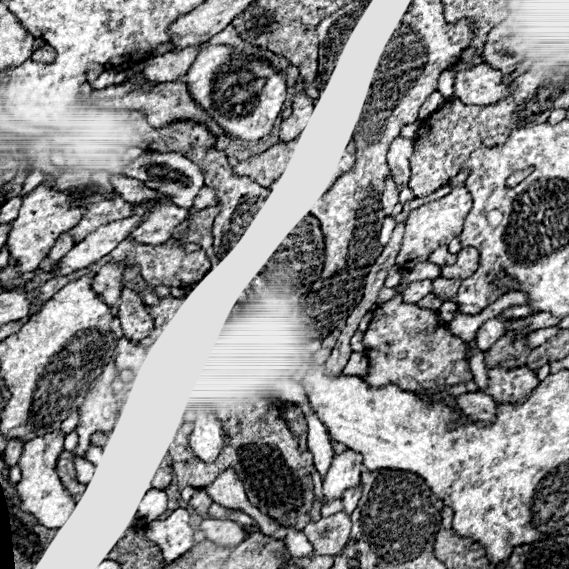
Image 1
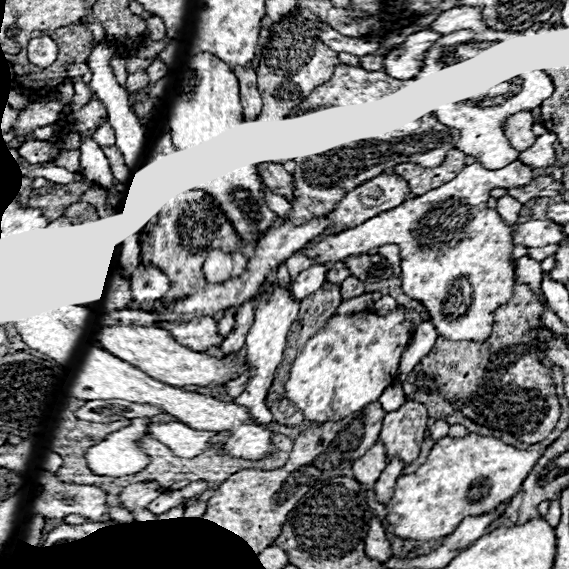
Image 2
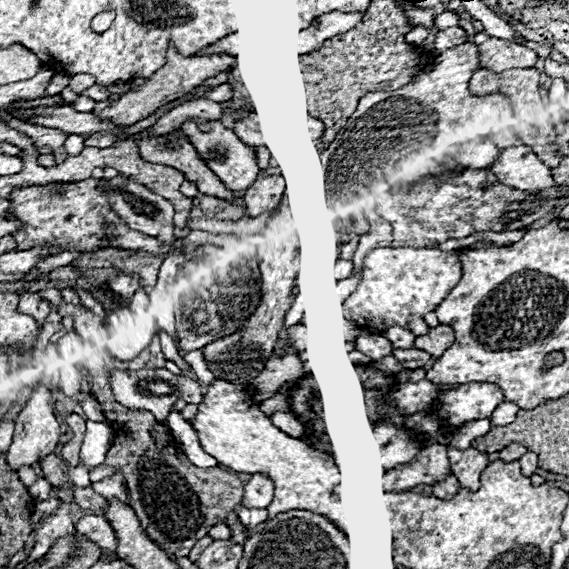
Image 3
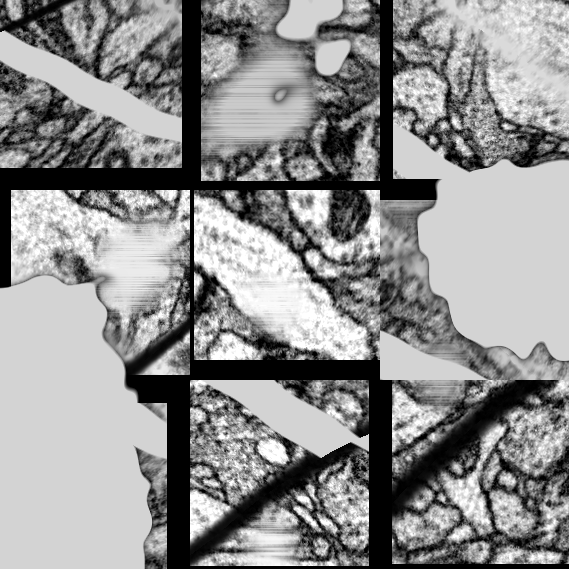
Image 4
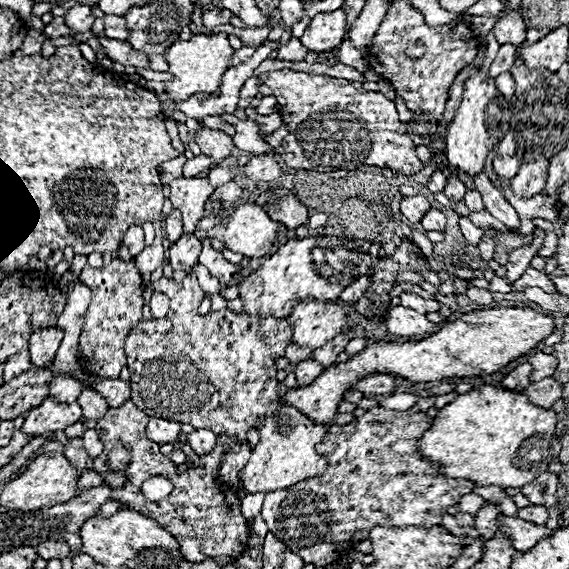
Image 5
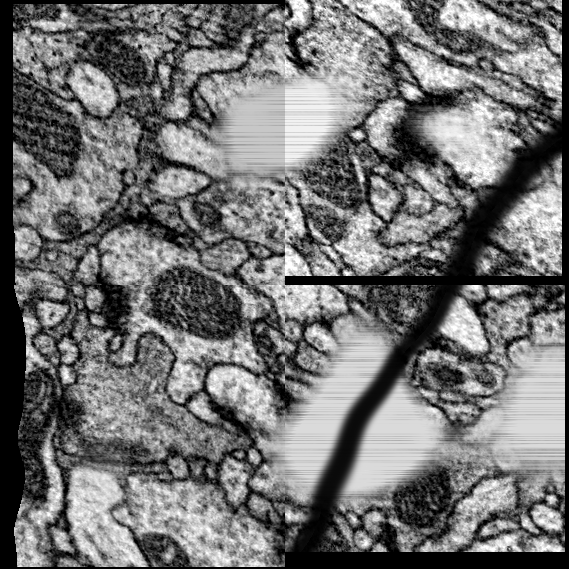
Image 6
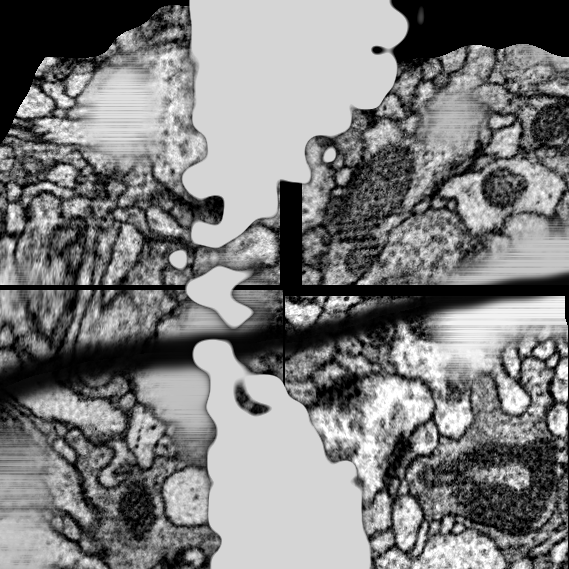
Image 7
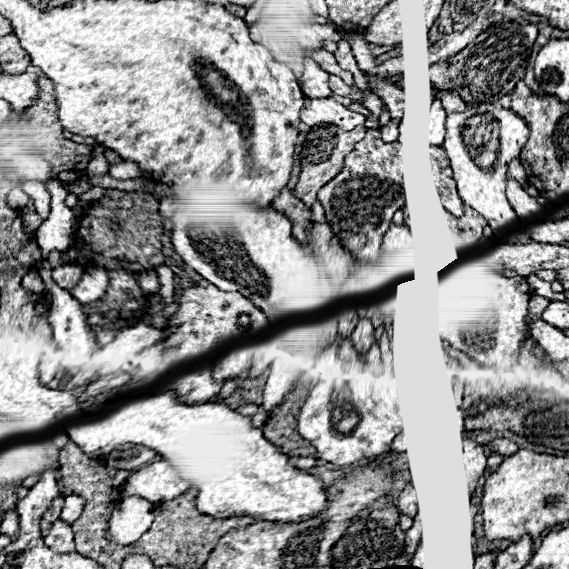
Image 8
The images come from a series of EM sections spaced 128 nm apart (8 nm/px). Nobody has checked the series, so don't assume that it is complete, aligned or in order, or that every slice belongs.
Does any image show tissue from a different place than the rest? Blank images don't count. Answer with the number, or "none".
5

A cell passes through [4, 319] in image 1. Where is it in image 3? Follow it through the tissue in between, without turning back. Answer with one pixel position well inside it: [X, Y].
[21, 262]

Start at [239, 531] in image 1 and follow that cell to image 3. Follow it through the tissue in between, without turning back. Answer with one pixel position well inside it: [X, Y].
[95, 528]

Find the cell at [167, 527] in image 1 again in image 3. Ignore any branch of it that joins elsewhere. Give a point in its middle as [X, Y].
[55, 527]

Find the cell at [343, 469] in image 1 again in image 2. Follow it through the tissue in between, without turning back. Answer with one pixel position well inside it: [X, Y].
[267, 340]

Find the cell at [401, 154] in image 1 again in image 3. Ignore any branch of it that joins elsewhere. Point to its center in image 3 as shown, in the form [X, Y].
[381, 231]

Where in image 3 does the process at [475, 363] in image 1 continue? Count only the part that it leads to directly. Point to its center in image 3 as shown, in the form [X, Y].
[432, 465]

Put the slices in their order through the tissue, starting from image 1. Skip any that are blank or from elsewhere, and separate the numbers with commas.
1, 3, 6, 7, 2, 8, 4

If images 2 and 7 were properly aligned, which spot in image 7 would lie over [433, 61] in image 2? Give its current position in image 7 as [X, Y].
[480, 195]

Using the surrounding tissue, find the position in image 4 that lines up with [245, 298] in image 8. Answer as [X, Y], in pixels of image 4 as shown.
[40, 36]

